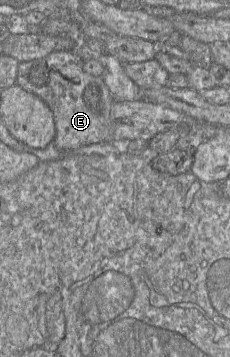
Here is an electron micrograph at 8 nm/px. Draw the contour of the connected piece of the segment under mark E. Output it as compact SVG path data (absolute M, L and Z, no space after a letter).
M60 50L41 59L20 62L18 66L16 85L42 99L50 108L56 128L53 143L62 152L111 142L110 111L115 99L103 77L86 73L83 63L73 50Z

